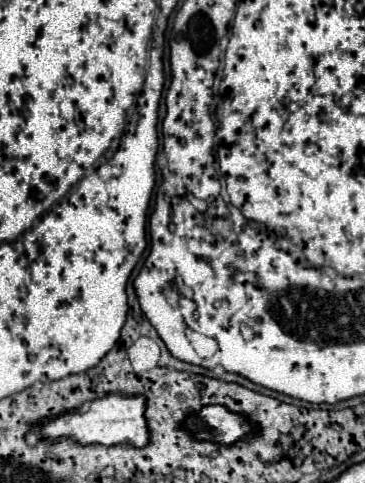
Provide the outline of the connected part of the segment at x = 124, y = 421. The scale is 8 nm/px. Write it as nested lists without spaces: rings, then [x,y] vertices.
[[[107,395],[107,397],[95,399],[87,413],[71,411],[63,417],[57,417],[57,421],[49,421],[45,425],[33,427],[33,433],[37,437],[73,437],[75,441],[83,445],[101,443],[101,445],[111,447],[111,445],[131,443],[135,447],[143,447],[149,443],[149,429],[145,425],[143,413],[145,413],[145,397]]]

